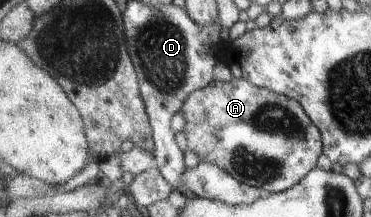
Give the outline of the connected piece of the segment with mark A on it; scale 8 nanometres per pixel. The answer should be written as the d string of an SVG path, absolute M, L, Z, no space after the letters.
M233 76L230 82L213 81L209 86L192 92L181 112L186 121L186 152L192 161L219 166L235 180L269 194L285 192L299 184L316 168L319 156L324 154L321 131L298 100L255 86L244 78Z

